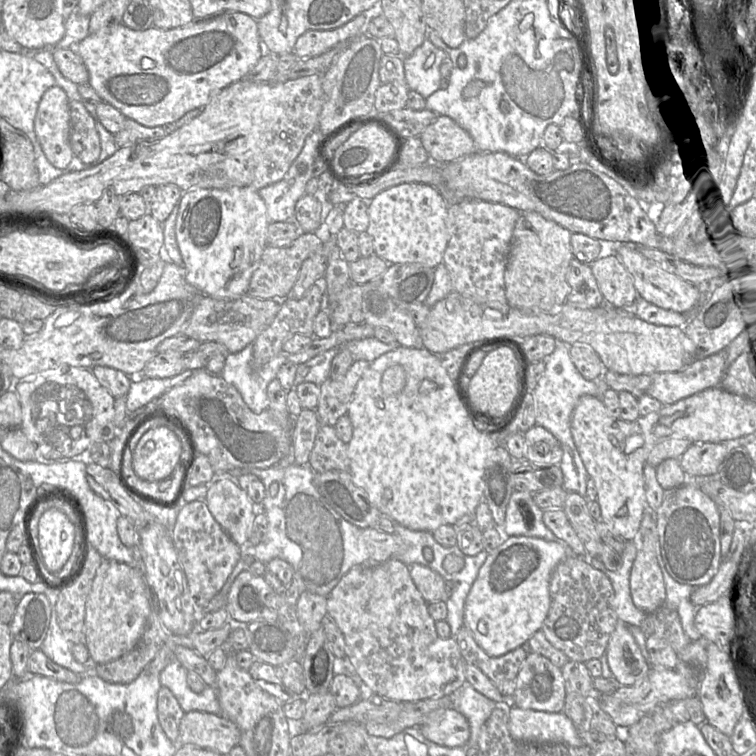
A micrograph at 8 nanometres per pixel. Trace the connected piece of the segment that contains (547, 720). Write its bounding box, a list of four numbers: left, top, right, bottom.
[508,706,584,747]

